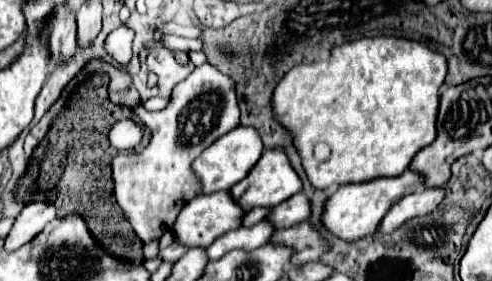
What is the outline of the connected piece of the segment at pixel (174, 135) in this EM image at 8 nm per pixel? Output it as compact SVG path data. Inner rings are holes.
M202 65L174 87L166 109L152 113L136 107L134 113L138 115L138 123L152 127L152 139L144 151L136 155L116 155L112 159L114 193L136 235L148 243L162 237L164 231L174 225L182 207L200 195L202 183L192 171L192 161L222 133L228 133L240 123L240 109L234 81L216 67Z

